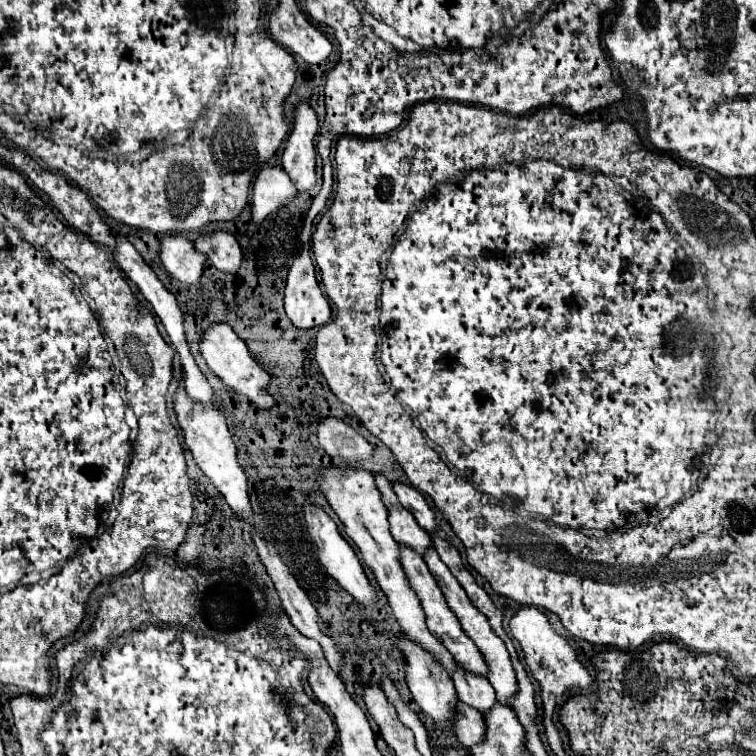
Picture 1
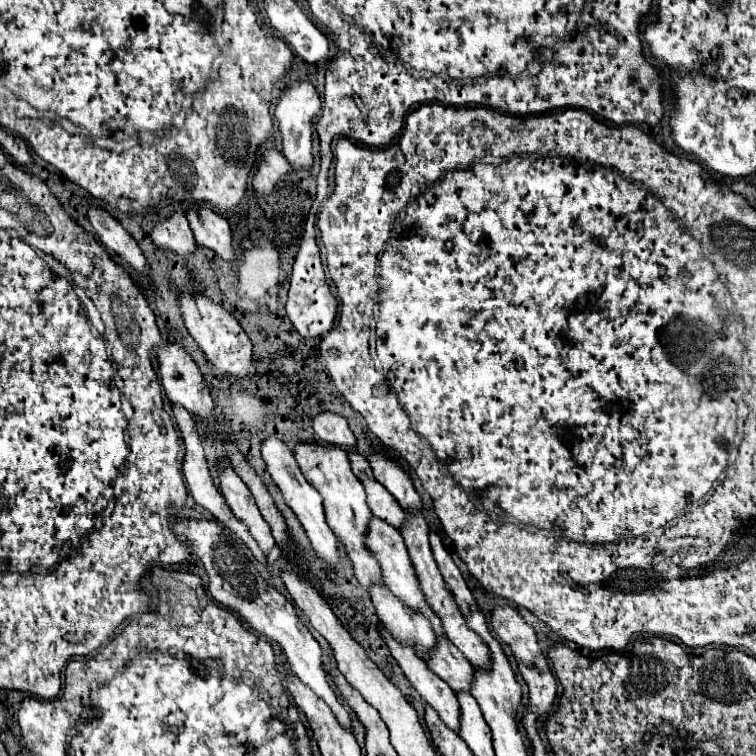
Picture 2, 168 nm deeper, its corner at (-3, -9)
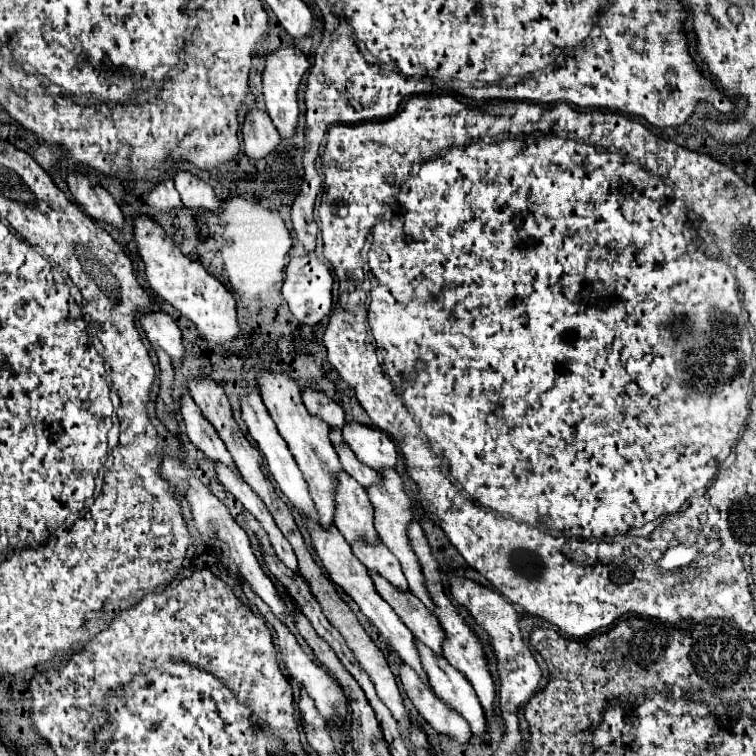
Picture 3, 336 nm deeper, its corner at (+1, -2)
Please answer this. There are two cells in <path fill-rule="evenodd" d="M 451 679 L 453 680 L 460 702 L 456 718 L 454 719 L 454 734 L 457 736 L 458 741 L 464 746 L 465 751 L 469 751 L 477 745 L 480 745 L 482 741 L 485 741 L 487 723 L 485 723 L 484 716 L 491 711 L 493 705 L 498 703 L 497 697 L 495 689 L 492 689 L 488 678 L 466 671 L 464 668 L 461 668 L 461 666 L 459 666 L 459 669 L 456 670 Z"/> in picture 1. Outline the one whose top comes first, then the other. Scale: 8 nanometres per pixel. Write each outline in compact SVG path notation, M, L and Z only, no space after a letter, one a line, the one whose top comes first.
M459 666L451 679L458 694L459 702L469 705L469 707L479 711L481 715L485 716L491 711L493 705L498 703L495 689L492 689L488 678L475 675Z
M460 702L454 719L454 734L458 741L469 751L486 739L487 723L479 711Z

